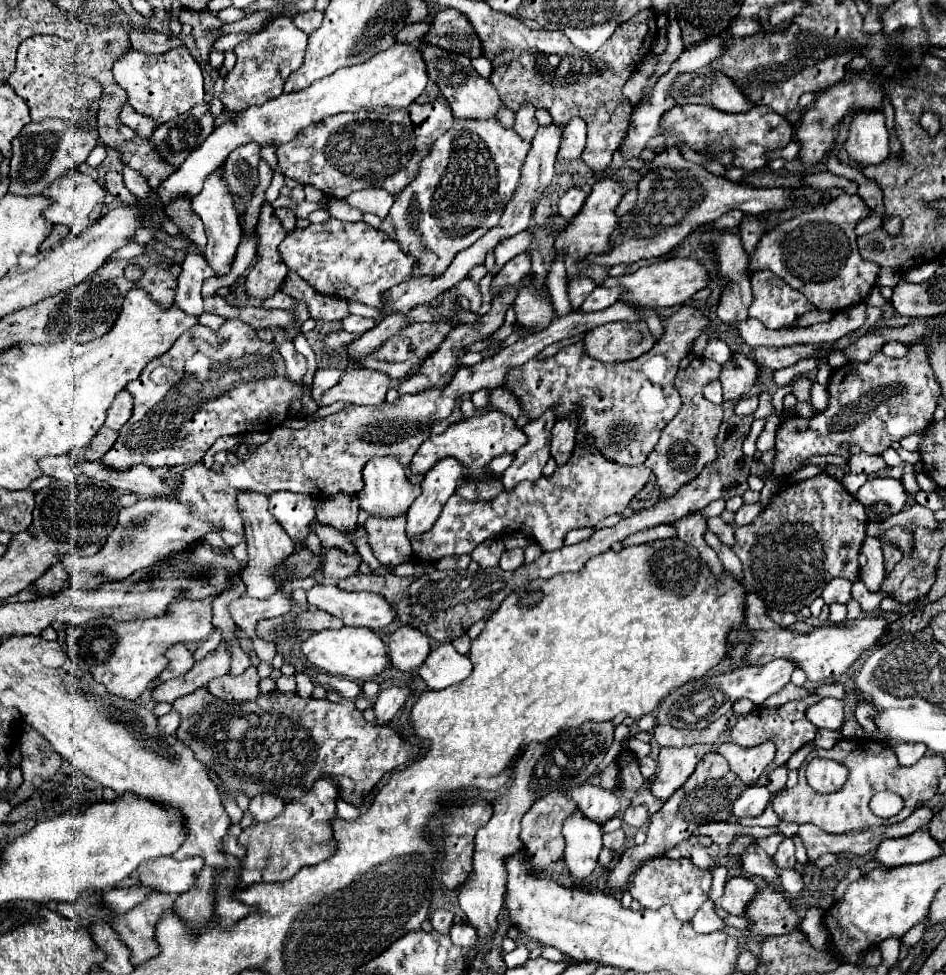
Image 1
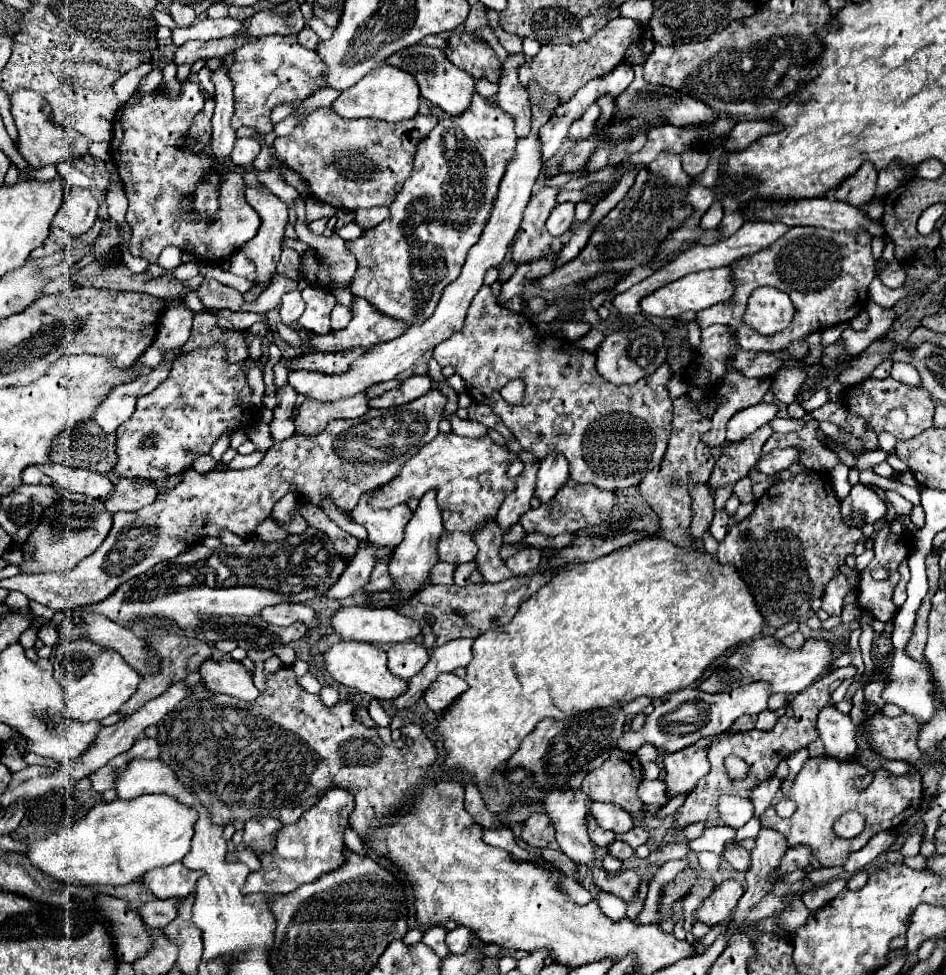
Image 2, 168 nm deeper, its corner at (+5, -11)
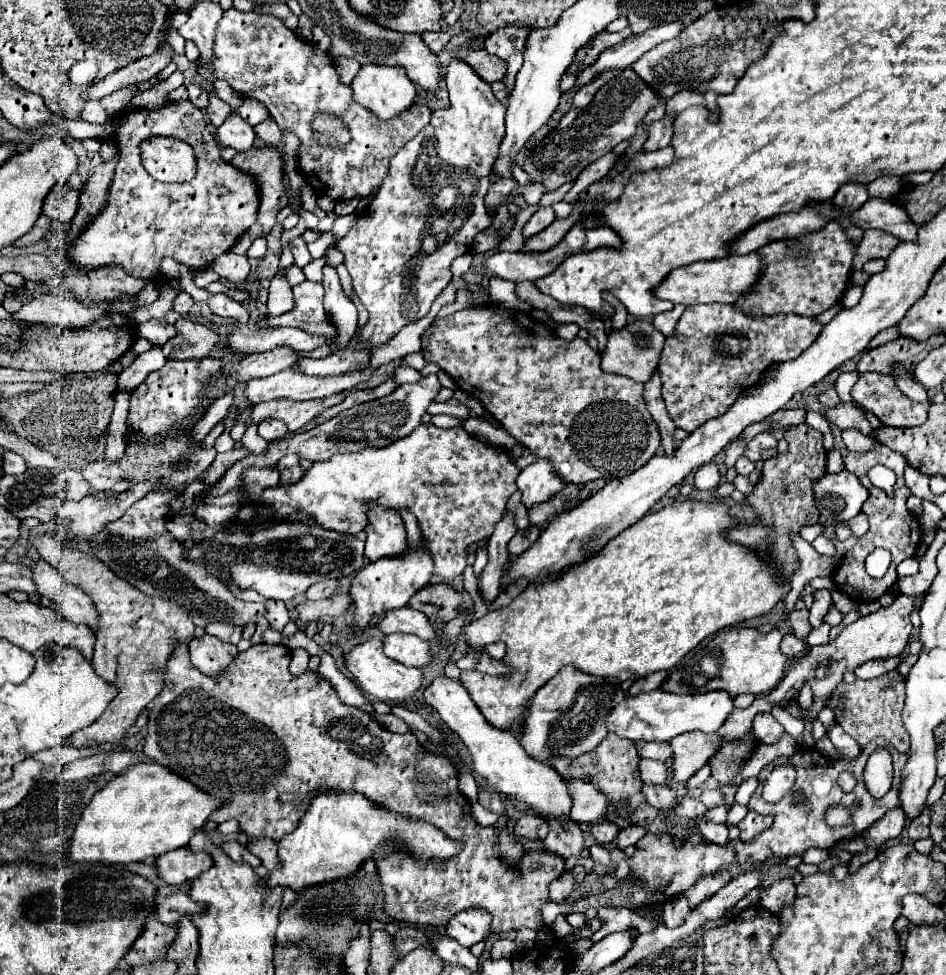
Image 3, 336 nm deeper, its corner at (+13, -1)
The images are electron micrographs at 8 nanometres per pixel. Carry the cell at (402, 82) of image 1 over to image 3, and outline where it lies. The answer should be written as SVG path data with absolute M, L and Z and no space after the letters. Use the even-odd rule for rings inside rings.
M365 65L359 69L357 77L351 83L353 101L371 109L381 119L391 119L403 113L415 99L415 85L409 81L405 69L401 67L385 67L385 65Z

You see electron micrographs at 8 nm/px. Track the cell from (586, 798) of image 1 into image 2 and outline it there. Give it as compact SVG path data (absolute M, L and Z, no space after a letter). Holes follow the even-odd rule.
M589 815L589 837L597 847L609 847L609 843L615 841L615 833L601 829L591 815Z

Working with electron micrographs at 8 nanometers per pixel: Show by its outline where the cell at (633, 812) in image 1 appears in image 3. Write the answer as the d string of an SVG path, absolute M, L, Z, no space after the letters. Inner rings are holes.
M569 779L569 793L573 793L573 821L577 823L595 823L603 821L607 815L609 799L597 789L597 785L591 785L591 781L581 779Z

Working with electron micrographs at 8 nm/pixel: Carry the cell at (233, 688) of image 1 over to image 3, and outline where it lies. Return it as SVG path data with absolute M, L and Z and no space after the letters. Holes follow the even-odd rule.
M203 635L189 643L191 663L209 677L219 677L231 665L237 655L237 647L225 643L213 635Z

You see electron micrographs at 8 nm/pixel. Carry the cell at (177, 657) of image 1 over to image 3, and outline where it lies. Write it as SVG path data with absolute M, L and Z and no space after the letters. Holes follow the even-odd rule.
M37 561L31 565L31 569L33 569L33 581L41 597L49 597L53 603L57 603L59 611L69 621L87 625L91 631L97 633L99 613L85 591L81 591L77 585L65 583L65 579L57 573L57 569L47 561Z

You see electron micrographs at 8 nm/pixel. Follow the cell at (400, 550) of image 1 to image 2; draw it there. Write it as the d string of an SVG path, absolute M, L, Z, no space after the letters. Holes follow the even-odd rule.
M365 545L363 549L357 551L357 555L353 557L353 561L349 563L349 567L345 569L345 573L339 577L339 581L327 591L327 599L345 599L349 595L353 595L355 591L363 589L377 559L391 559L389 551L381 551L379 547L373 545Z

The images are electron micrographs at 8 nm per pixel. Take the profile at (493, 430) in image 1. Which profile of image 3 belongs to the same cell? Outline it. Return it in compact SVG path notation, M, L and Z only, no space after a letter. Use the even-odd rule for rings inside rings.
M423 423L413 435L385 449L363 449L359 453L345 453L323 463L313 463L299 483L265 489L263 501L269 505L267 509L255 511L243 507L237 517L241 521L259 523L273 517L297 521L297 511L305 511L313 515L321 527L357 535L367 525L365 509L369 505L379 503L393 509L409 507L417 515L429 553L435 559L433 573L451 583L467 565L467 547L493 533L493 525L501 519L507 499L517 491L517 475L519 469L505 451L469 437L463 427L439 429L433 423Z

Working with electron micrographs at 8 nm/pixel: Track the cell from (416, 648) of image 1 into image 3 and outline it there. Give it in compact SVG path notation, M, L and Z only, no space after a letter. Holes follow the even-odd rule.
M405 633L387 635L383 639L383 647L385 655L407 667L425 667L431 663L429 643L419 639L417 635L405 635Z

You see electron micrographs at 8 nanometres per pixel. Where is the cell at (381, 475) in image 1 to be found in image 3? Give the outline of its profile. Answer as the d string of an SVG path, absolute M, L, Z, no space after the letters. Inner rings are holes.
M373 505L369 509L369 523L365 527L365 555L369 561L377 561L381 557L399 555L407 547L405 525L395 509L385 509L381 505Z

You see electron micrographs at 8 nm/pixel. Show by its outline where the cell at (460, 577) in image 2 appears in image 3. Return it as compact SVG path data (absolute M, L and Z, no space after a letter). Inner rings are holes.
M483 545L483 547L479 547L479 549L475 551L475 563L473 563L473 571L479 575L479 573L483 571L483 567L487 565L487 561L489 561L489 555L487 555L487 547Z

